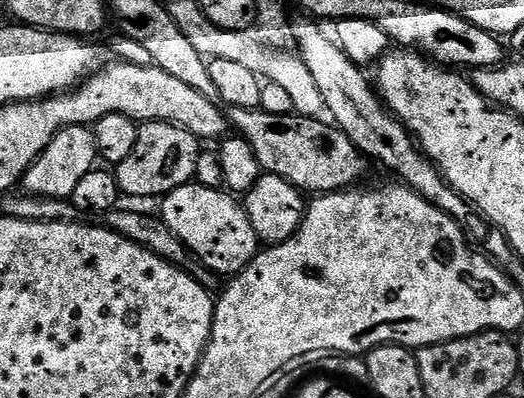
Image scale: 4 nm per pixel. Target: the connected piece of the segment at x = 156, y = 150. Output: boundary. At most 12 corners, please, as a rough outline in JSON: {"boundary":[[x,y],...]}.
{"boundary":[[146,122],[115,167],[122,195],[154,198],[190,185],[199,139]]}

